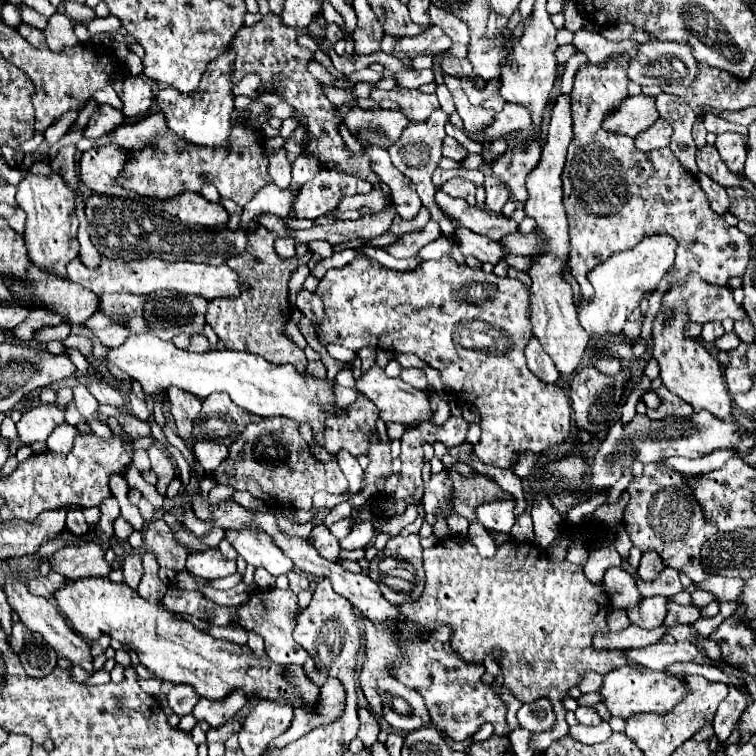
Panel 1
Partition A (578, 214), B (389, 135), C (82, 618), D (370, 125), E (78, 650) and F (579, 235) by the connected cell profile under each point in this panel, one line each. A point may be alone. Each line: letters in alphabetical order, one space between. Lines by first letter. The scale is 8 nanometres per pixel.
A F
B D
C
E

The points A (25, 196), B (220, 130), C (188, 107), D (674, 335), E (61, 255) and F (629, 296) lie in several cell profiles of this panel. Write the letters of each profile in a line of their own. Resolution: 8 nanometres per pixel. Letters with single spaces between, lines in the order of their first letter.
A E
B C
D
F

